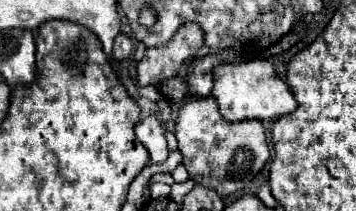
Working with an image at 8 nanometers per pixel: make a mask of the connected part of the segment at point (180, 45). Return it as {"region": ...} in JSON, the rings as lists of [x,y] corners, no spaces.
{"region":[[[194,22],[180,26],[174,38],[162,46],[146,48],[144,58],[138,64],[138,84],[158,86],[162,80],[174,78],[182,62],[198,52],[204,44],[204,30]]]}

